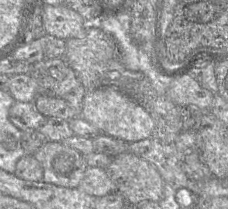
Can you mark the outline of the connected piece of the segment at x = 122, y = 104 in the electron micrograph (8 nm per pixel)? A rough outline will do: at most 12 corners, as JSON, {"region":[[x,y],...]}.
{"region":[[113,87],[87,90],[80,117],[128,143],[154,120]]}

